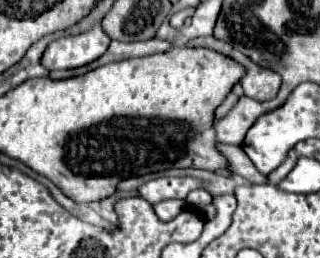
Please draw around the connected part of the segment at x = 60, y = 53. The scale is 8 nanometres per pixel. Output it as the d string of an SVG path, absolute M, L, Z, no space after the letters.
M94 26L86 34L66 36L52 42L42 56L42 64L48 70L86 66L96 58L100 58L106 52L108 44L110 38L102 32L102 26Z

